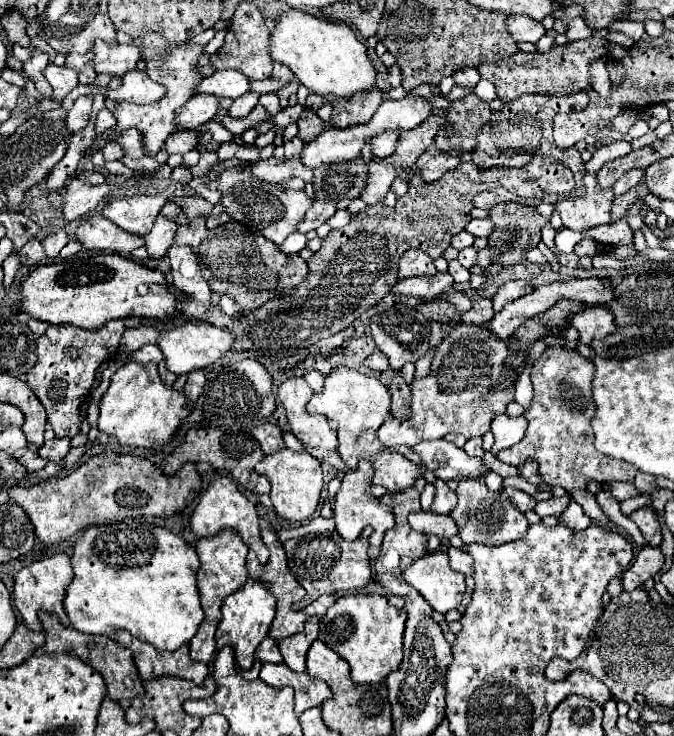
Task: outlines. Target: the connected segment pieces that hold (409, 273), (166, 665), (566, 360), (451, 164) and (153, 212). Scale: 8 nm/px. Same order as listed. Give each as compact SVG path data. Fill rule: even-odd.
M409 249L403 253L403 257L399 259L399 271L397 277L407 279L407 277L417 277L417 275L435 275L437 269L433 265L433 259L419 251L419 249Z
M127 631L115 633L115 641L133 651L133 659L143 681L151 681L161 675L171 675L179 679L189 679L195 685L203 685L205 677L209 675L209 667L205 663L195 663L189 657L187 645L179 647L173 653L159 651L153 645L131 637Z
M549 347L537 361L533 361L533 399L531 407L523 413L529 423L525 437L499 453L497 459L517 467L525 461L537 461L543 481L547 485L559 485L567 493L571 493L571 489L587 489L589 481L633 483L637 469L631 463L607 457L593 447L595 435L591 417L595 415L595 403L591 397L591 377L595 377L595 365L589 359L571 349Z
M431 147L413 165L413 171L417 171L427 183L431 183L431 181L437 181L441 175L445 175L447 171L455 169L459 163L461 163L459 157L441 155L439 151L435 151L435 147Z
M137 195L137 197L127 197L127 199L113 199L111 203L105 205L105 209L101 213L111 223L121 227L123 231L145 237L151 231L157 215L165 203L167 203L167 197Z

